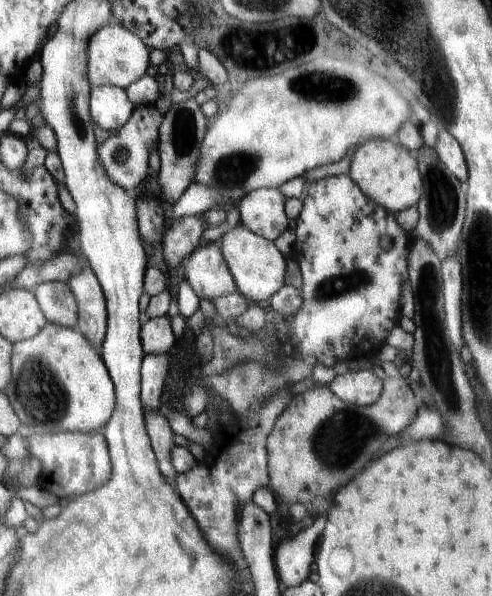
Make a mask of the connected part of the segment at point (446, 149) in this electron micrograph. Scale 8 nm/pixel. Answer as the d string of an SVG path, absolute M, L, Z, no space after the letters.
M446 130L439 131L434 150L439 161L461 182L466 182L468 169L460 143Z

